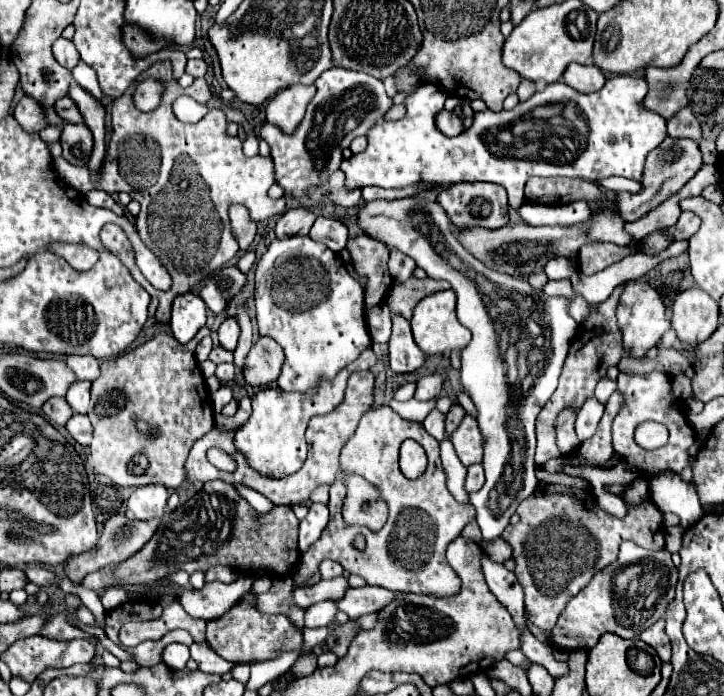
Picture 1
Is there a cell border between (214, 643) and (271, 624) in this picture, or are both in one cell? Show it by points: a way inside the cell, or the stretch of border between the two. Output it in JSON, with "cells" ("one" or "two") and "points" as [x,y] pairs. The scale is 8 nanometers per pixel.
{"cells":"one","points":[[251,619]]}

